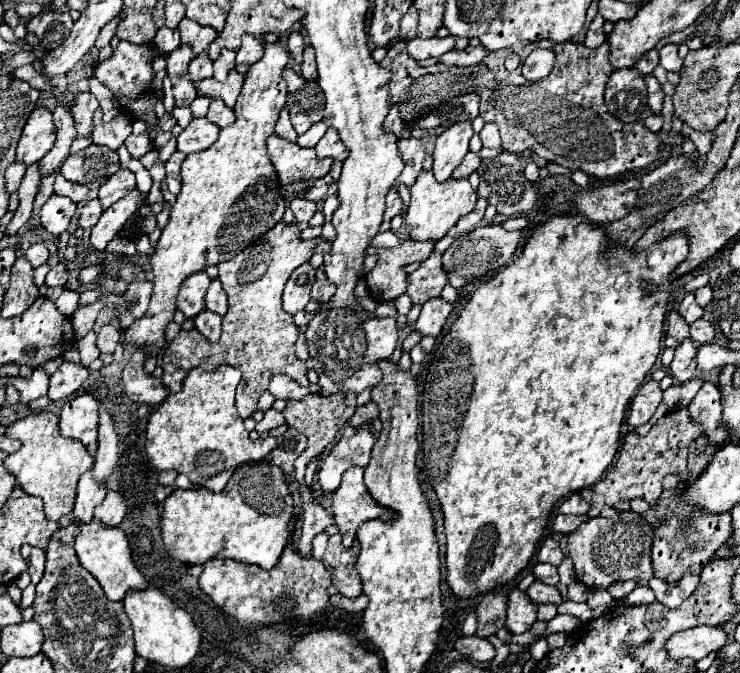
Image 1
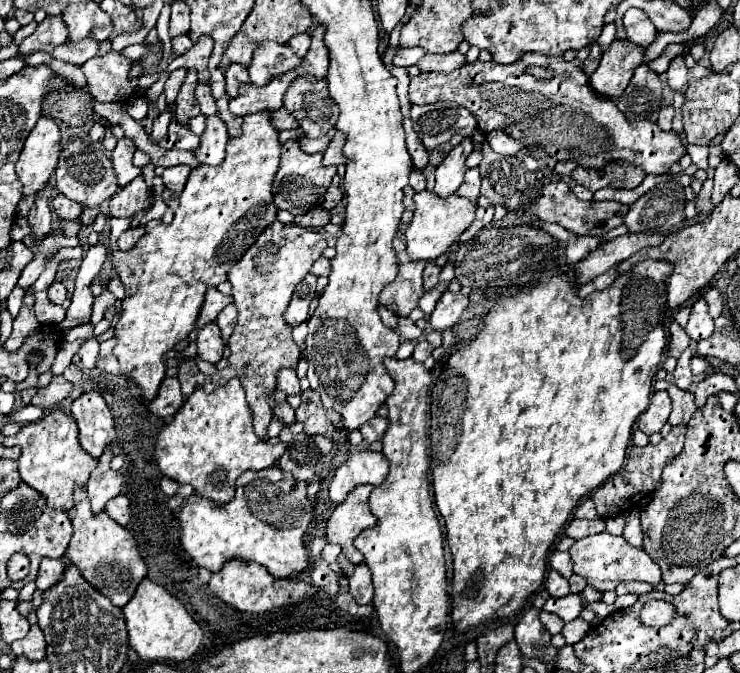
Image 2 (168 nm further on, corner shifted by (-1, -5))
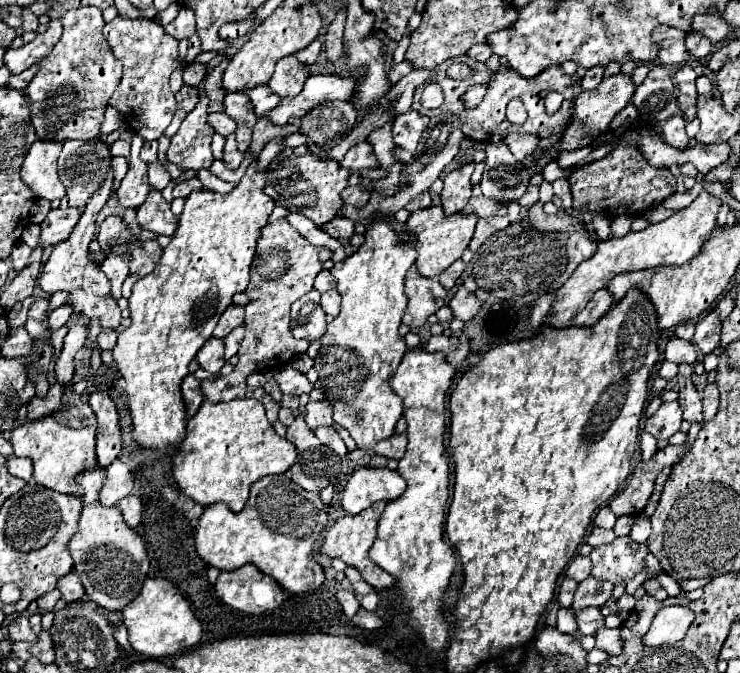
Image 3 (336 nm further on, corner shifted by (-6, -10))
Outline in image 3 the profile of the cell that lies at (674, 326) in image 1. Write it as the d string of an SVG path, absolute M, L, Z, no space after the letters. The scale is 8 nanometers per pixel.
M672 336L670 342L668 342L668 346L666 346L664 358L666 358L668 362L674 362L674 364L682 364L682 362L694 364L696 358L698 358L698 354L696 354L696 348L694 348L690 342Z

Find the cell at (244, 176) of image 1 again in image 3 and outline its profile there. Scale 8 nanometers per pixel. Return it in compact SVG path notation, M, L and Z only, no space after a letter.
M256 162L250 164L246 176L234 186L230 194L218 194L210 190L192 192L186 198L184 212L180 214L180 226L172 236L170 244L164 248L156 270L140 278L130 296L130 318L132 326L126 328L116 342L114 360L116 368L126 380L126 398L132 416L132 438L138 446L148 450L178 450L186 438L186 406L182 400L180 384L188 374L188 364L194 360L196 352L212 338L214 326L222 312L232 304L236 292L244 292L250 282L250 264L254 258L256 242L260 230L268 224L268 216L274 210L274 202L264 194L266 172L254 170Z

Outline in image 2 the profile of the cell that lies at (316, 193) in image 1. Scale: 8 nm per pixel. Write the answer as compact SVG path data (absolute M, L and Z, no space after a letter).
M331 185L331 187L327 189L327 193L325 193L325 199L323 199L321 207L323 207L323 209L327 209L327 211L331 211L331 209L341 201L341 199L343 199L343 191L341 191L339 187Z

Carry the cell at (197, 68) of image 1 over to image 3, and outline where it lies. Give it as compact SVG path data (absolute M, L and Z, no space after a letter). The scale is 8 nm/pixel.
M210 114L208 120L210 120L212 128L214 128L218 134L222 134L224 138L230 136L230 134L236 130L236 122L234 122L230 116L226 116L226 114Z

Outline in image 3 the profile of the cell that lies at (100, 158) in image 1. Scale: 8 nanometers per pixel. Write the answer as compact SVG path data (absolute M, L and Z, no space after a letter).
M94 138L92 142L68 140L62 144L58 158L58 174L66 186L68 204L72 208L86 206L94 190L104 182L104 174L110 166L110 150Z

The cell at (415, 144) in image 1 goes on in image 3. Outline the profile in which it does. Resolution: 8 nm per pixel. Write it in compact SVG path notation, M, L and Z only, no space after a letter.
M408 110L400 116L394 116L392 122L394 142L398 142L398 146L414 154L426 126L428 126L428 118L418 114L416 110Z

